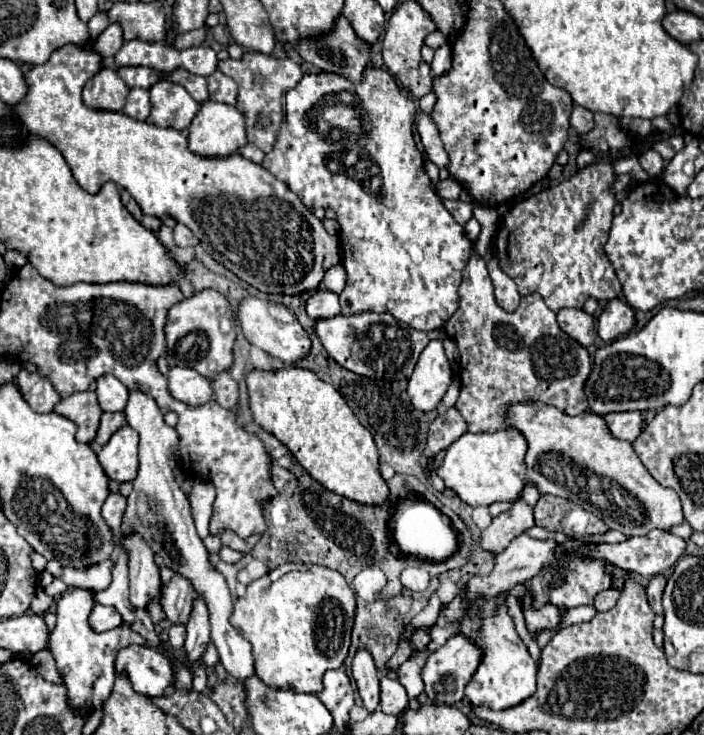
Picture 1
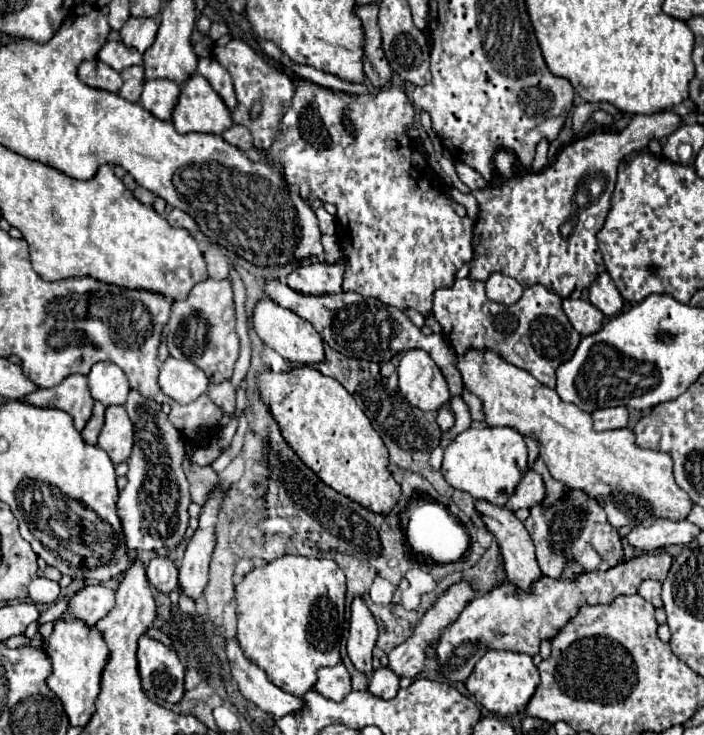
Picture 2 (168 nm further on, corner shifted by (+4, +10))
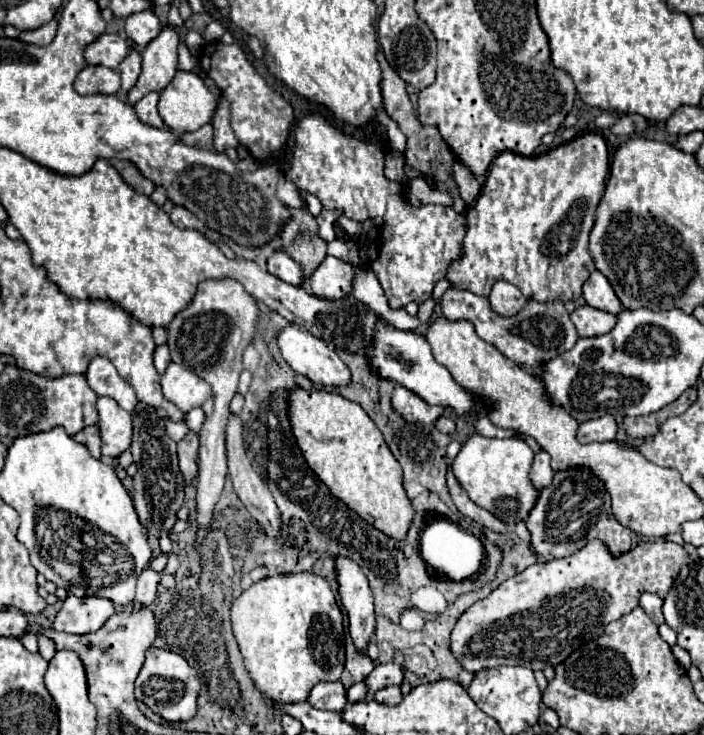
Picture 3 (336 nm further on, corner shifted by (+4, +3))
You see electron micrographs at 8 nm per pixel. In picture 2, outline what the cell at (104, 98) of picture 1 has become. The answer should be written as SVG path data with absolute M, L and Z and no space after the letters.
M92 59L92 61L84 61L78 67L78 77L82 83L86 83L88 87L96 87L96 89L106 89L112 93L118 93L122 87L122 77L116 69L108 67L106 63Z

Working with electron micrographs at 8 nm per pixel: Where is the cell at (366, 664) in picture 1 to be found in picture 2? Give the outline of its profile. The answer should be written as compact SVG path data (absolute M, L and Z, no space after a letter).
M354 597L350 613L350 637L348 637L348 655L358 671L364 675L372 673L372 649L378 639L378 625L370 613L364 599Z

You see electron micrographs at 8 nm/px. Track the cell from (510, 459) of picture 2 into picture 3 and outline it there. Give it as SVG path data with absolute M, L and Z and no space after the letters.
M474 434L462 444L462 450L452 462L452 472L478 506L496 514L506 526L514 526L518 520L524 520L528 516L538 498L538 492L534 492L534 486L528 478L532 460L534 452L524 440L498 440Z

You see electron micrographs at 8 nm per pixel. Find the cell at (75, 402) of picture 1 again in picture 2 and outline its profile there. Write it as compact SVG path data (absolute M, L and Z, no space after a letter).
M80 373L68 375L56 387L36 389L34 393L22 397L22 401L30 405L62 409L70 413L74 419L74 427L78 431L88 423L92 415L92 407L94 407L94 399L90 397L90 391L88 391L88 379L86 375L80 375Z

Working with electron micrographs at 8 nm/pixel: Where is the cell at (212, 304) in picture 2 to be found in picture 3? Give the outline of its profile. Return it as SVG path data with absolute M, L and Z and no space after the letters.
M206 280L198 286L192 302L174 316L168 326L168 348L172 362L192 368L208 384L212 384L212 396L204 402L206 422L200 432L200 474L196 490L196 548L200 548L210 532L214 518L214 506L220 500L226 482L226 444L224 428L230 416L230 400L236 394L242 368L242 352L252 342L258 322L258 306L236 280Z

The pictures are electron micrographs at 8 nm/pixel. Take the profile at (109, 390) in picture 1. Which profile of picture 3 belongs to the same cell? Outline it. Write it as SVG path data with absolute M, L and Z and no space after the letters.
M94 358L86 370L86 380L88 386L98 394L98 396L108 396L118 402L120 408L126 412L132 412L134 406L138 404L134 390L130 384L126 384L114 364L106 358Z

